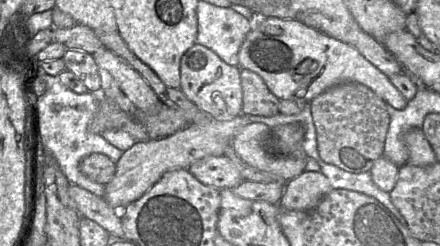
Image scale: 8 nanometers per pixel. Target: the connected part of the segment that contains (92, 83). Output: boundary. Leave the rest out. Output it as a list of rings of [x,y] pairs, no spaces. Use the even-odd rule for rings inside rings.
[[[66,49],[62,57],[66,69],[73,72],[87,87],[88,91],[101,93],[101,78],[94,57],[76,49]]]

